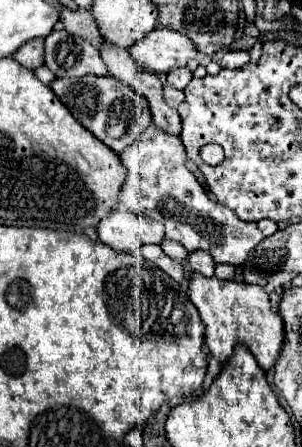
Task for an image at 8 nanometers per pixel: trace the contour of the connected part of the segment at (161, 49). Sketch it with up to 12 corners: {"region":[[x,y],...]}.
{"region":[[158,26],[130,48],[142,70],[168,74],[194,60],[188,36]]}

